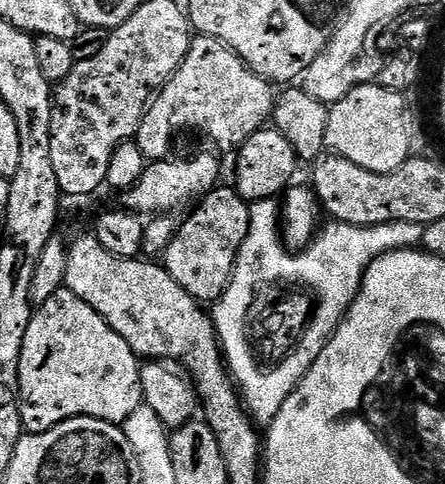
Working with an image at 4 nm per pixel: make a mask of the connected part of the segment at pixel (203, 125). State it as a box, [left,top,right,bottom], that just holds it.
[137,36,277,162]

